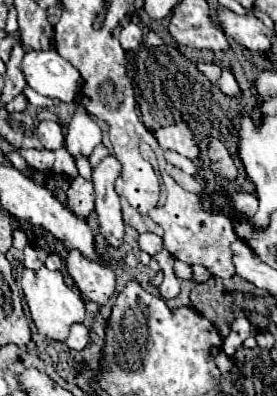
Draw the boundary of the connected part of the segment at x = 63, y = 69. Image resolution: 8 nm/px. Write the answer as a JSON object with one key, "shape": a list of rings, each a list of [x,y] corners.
{"shape":[[[27,51],[21,61],[21,71],[27,85],[41,95],[75,101],[79,93],[81,75],[57,51]]]}

